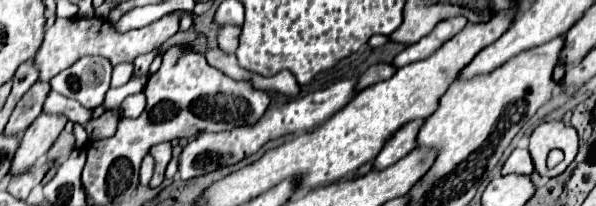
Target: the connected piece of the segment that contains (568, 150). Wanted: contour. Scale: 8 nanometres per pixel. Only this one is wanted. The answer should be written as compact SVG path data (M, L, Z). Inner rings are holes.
M544 122L532 132L528 150L534 160L534 168L540 176L558 176L574 160L578 152L578 134L572 126L566 126L564 122ZM552 148L562 148L564 160L556 168L548 170L546 154Z

